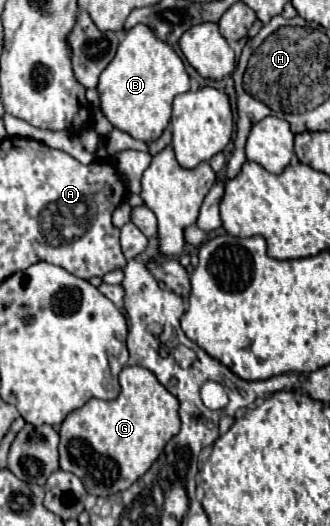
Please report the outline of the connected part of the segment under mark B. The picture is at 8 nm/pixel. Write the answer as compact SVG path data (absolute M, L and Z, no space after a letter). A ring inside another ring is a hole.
M135 25L119 43L115 59L101 73L97 91L101 109L113 127L129 133L137 141L151 143L169 127L171 103L177 95L189 91L189 75L171 45L157 39L147 25Z

